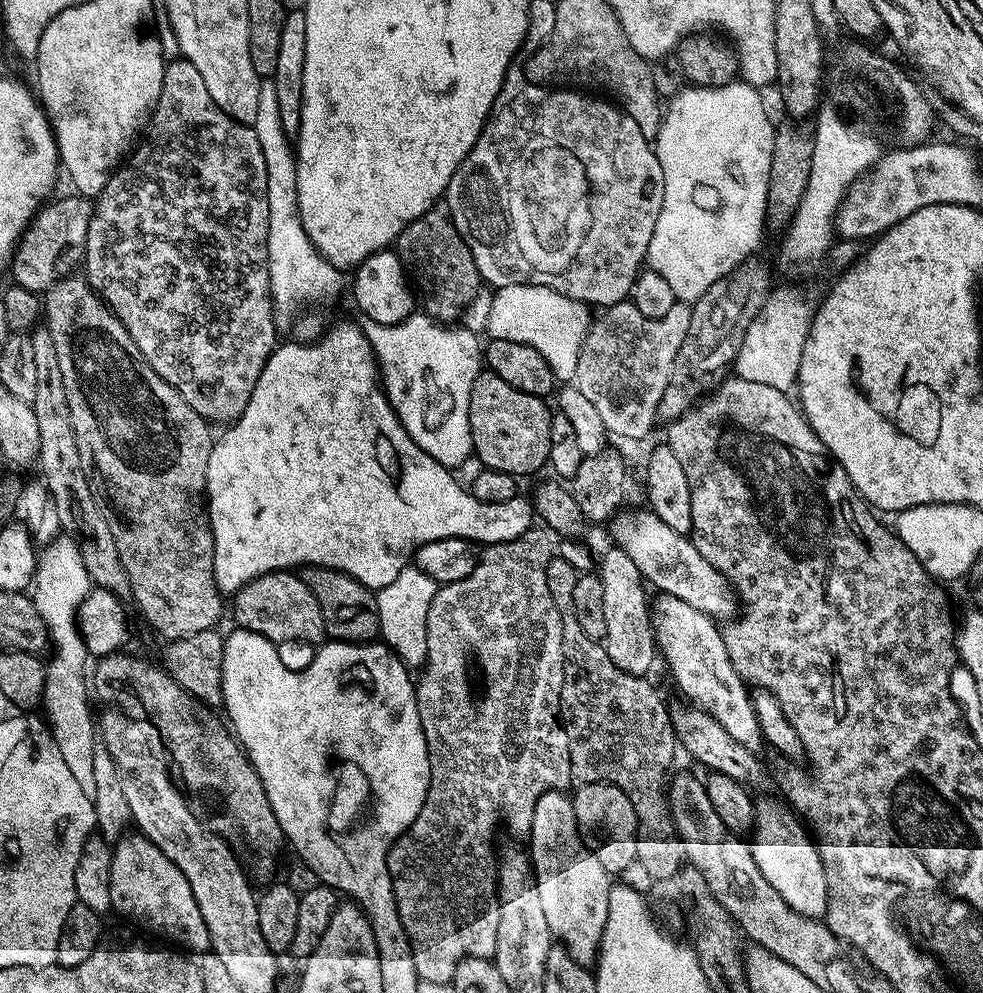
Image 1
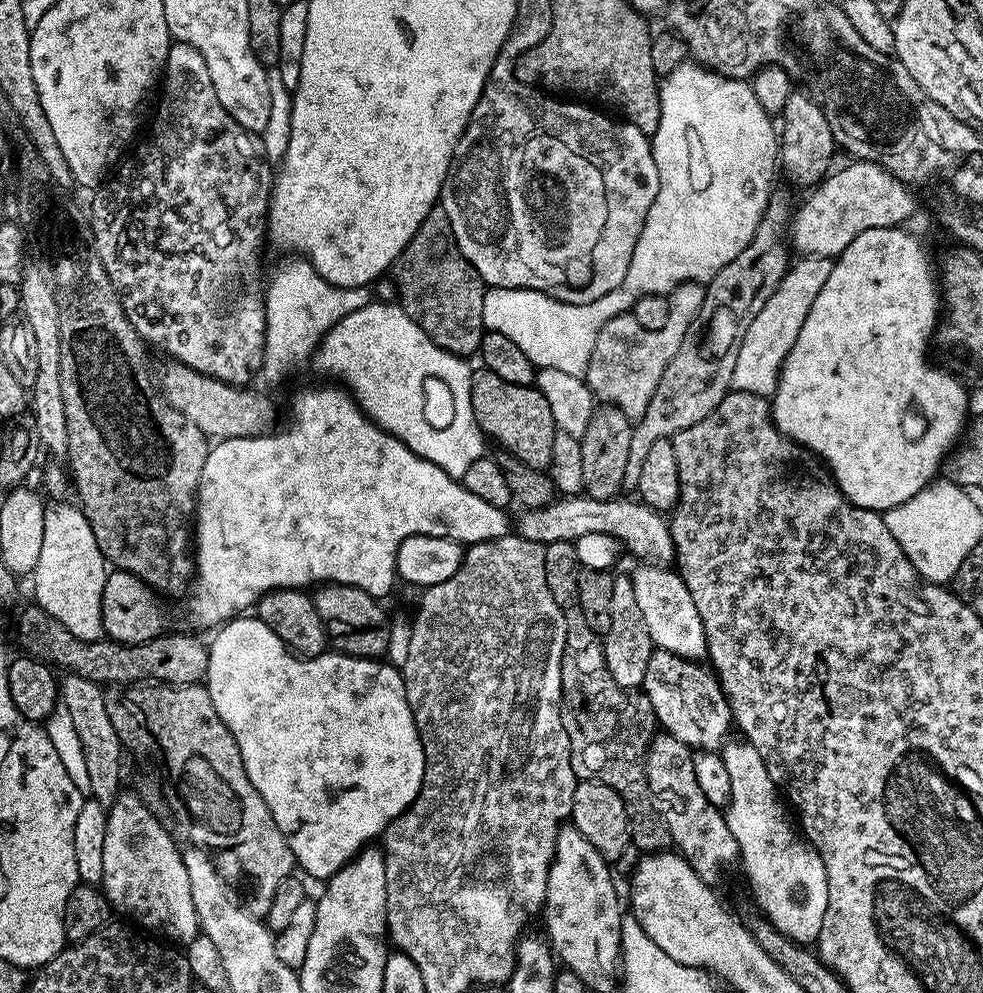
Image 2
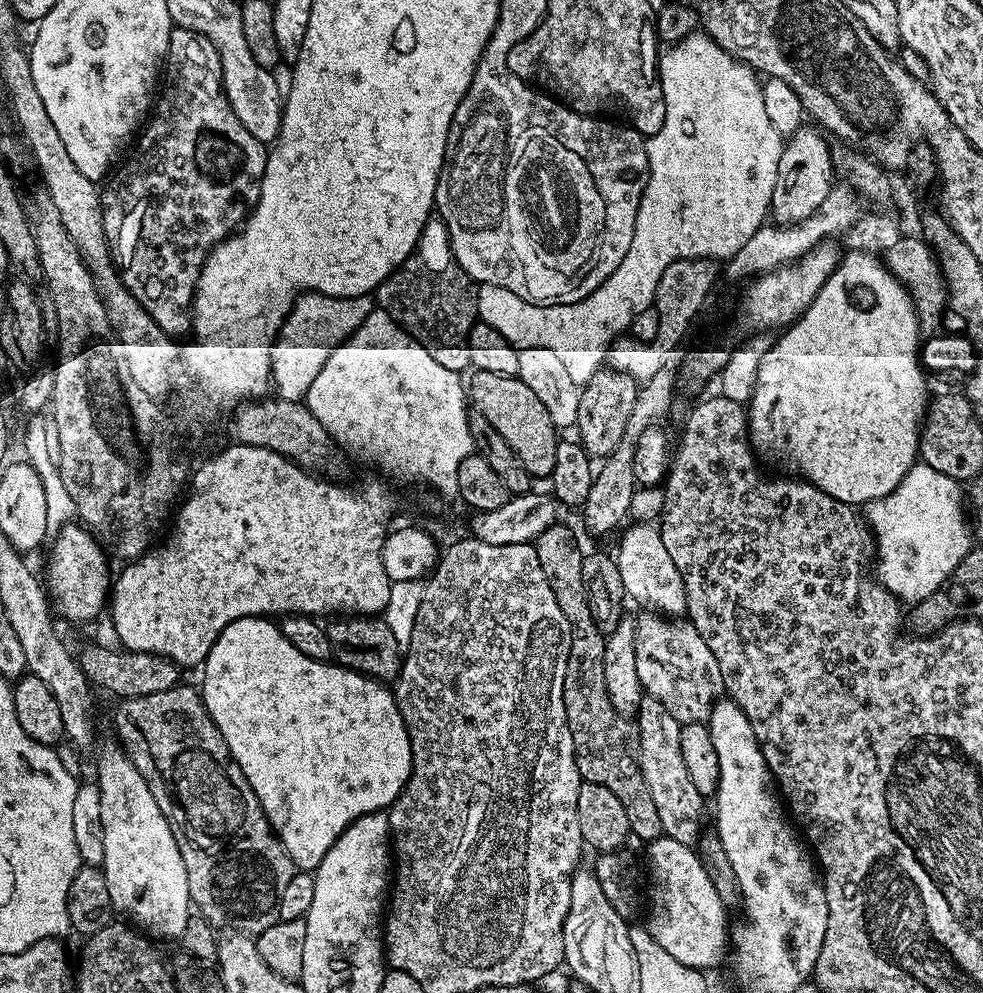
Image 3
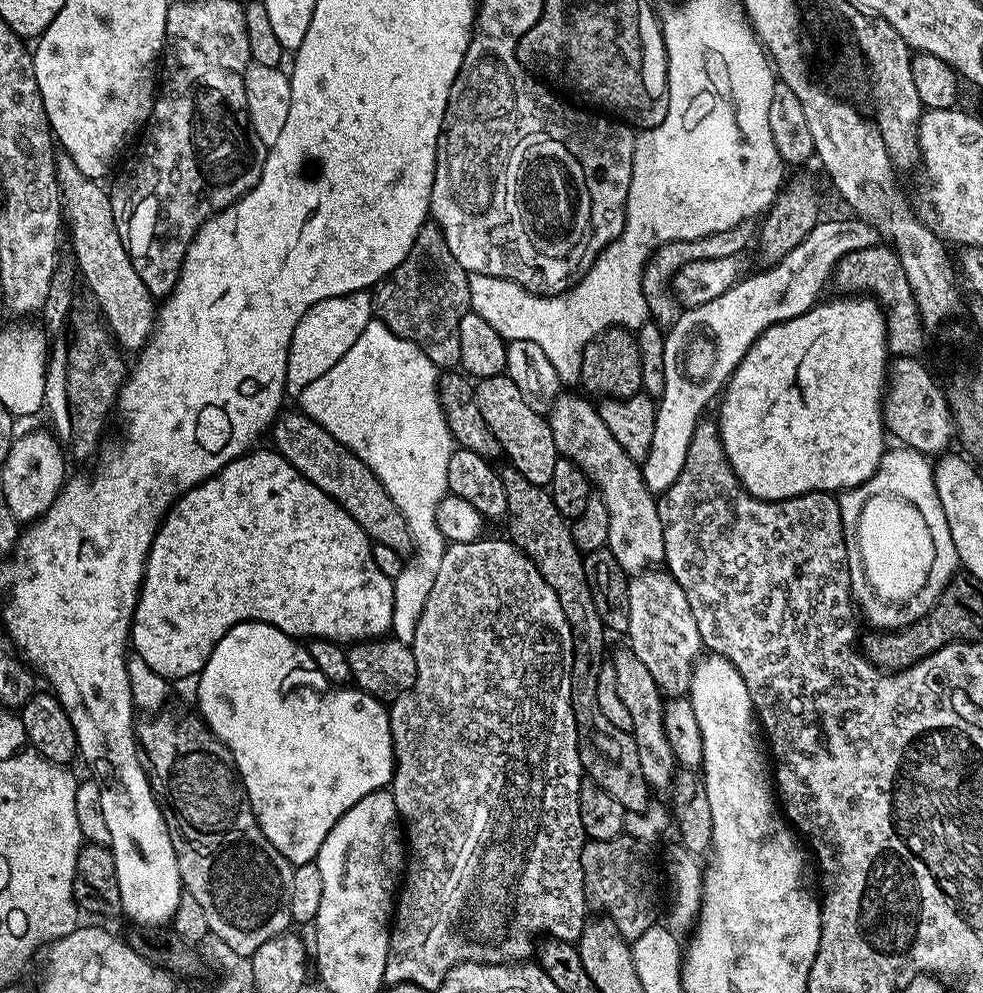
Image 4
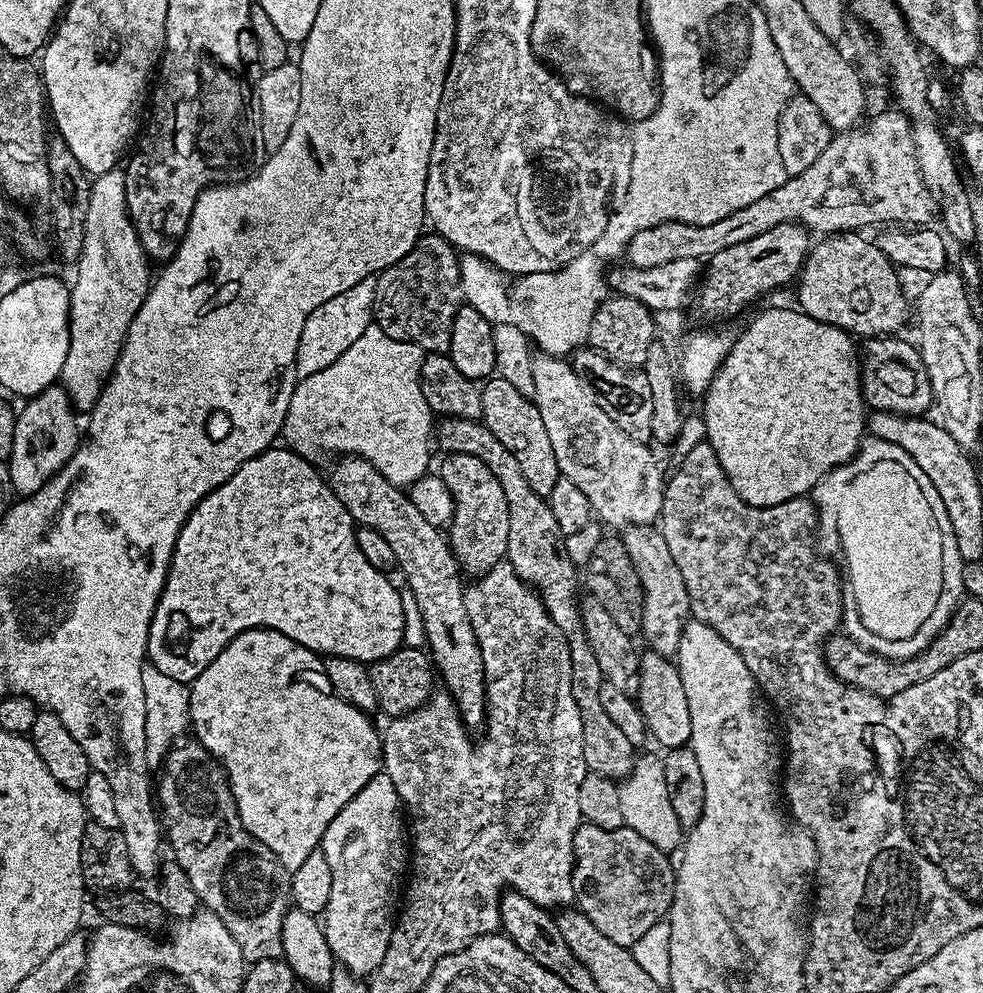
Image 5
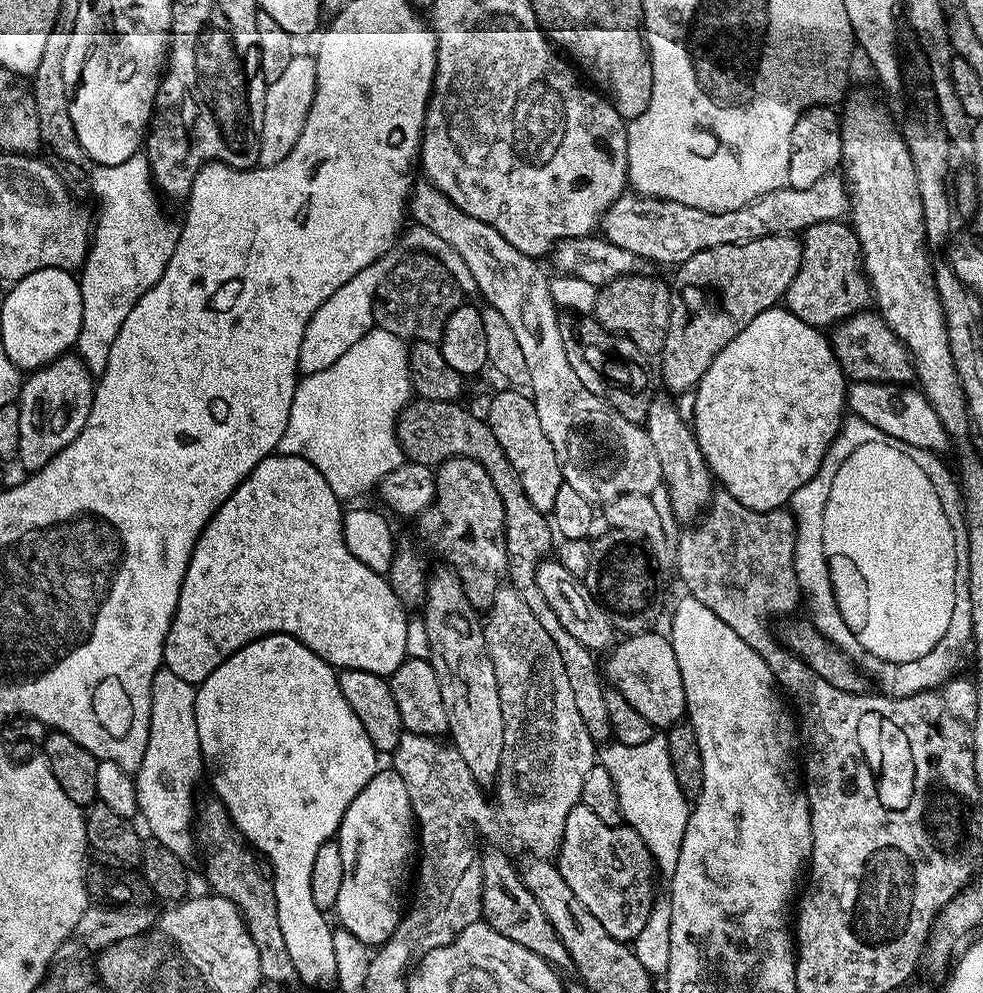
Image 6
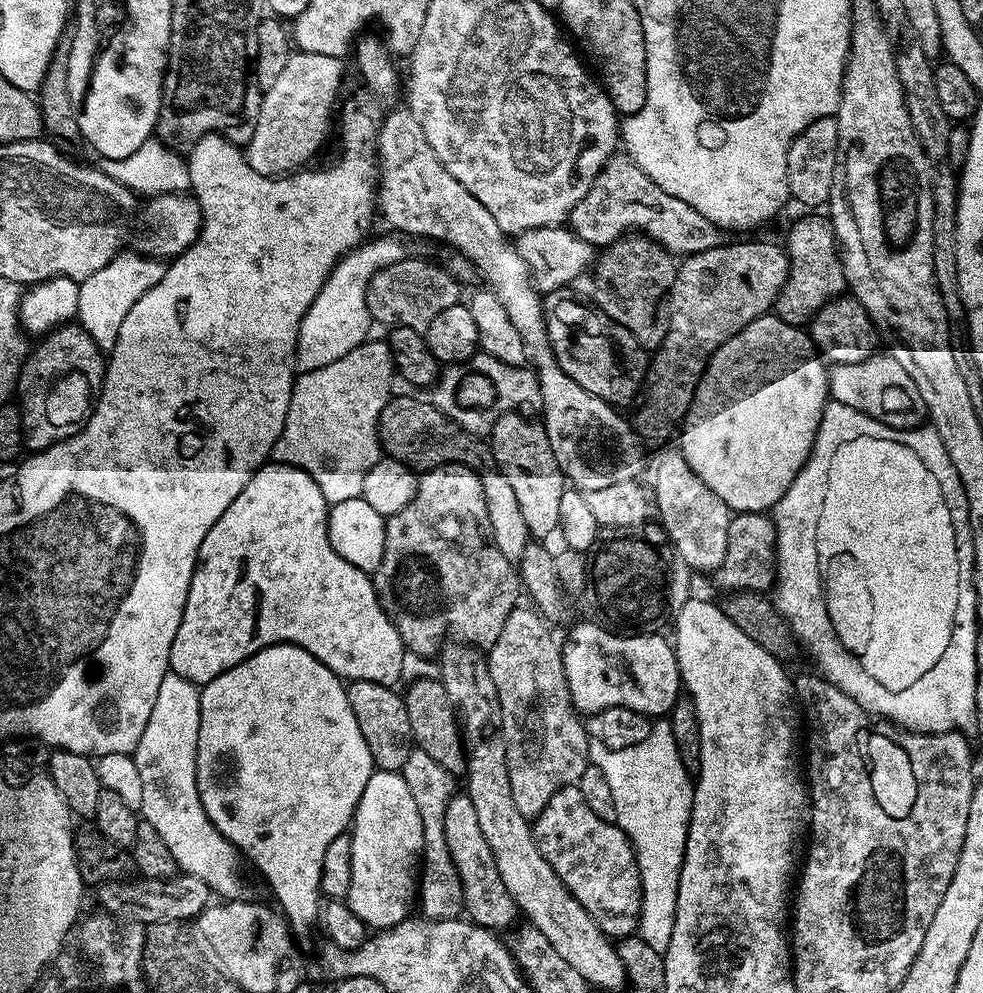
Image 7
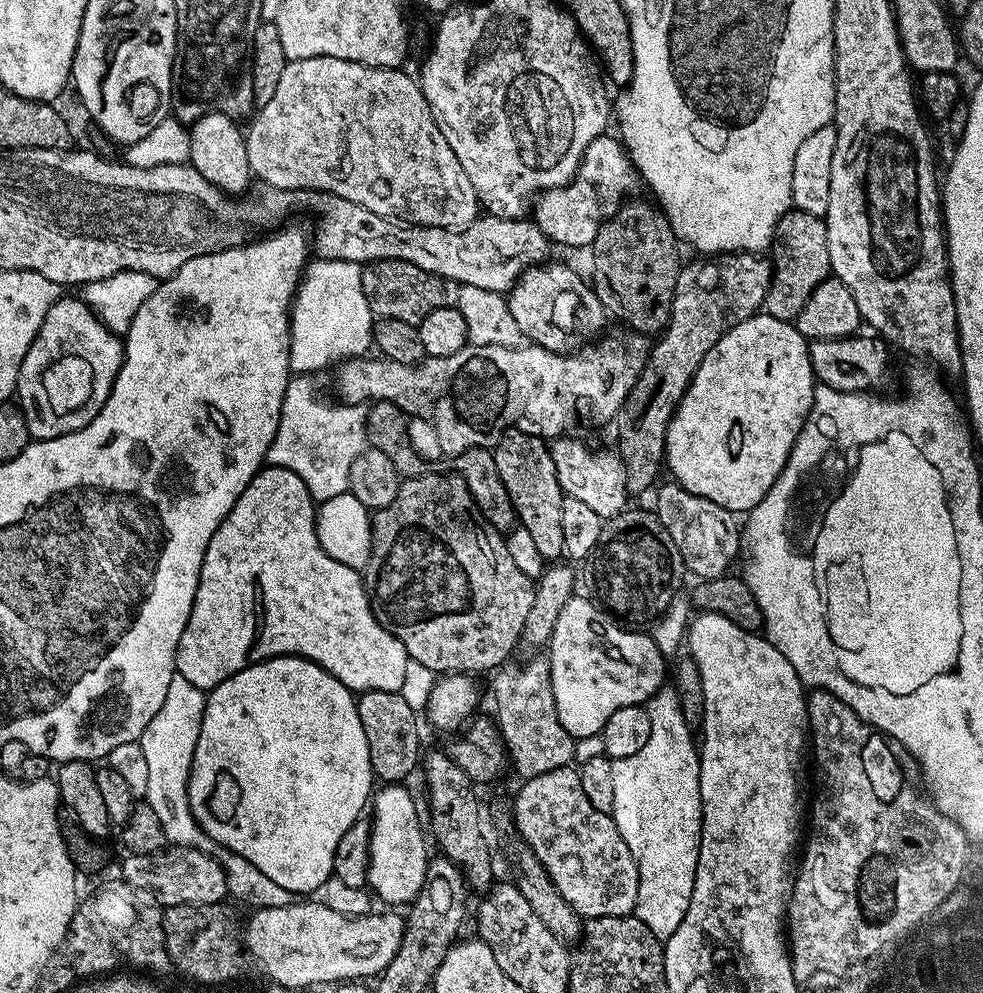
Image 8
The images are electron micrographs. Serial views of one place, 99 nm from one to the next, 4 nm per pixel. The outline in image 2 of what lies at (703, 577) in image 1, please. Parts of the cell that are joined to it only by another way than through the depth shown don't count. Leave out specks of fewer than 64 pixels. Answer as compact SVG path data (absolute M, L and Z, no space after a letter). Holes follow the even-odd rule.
M583 494L557 498L541 508L530 508L521 511L520 521L515 521L515 531L522 538L539 544L553 544L559 540L575 542L584 534L610 534L620 540L623 547L634 555L651 558L661 566L673 563L676 548L672 545L672 530L669 521L661 513L649 508L643 502L632 500L595 500Z

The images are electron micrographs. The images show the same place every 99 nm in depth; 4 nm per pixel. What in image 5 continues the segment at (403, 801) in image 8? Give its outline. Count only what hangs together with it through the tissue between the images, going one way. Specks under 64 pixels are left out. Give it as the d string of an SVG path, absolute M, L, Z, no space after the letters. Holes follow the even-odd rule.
M383 770L376 773L346 806L326 826L322 841L325 858L330 864L333 878L330 898L322 915L324 937L333 957L354 976L367 977L386 958L386 946L390 946L394 917L402 900L402 885L406 880L406 869L410 864L410 844L406 839L406 828L400 825L402 805L400 795Z

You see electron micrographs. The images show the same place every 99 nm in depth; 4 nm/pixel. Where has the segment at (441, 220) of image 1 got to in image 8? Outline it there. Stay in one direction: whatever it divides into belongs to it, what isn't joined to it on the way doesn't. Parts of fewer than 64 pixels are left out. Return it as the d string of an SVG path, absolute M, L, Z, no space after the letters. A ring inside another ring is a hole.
M374 260L362 268L362 290L376 318L398 318L418 326L422 318L430 314L430 310L454 308L458 302L459 289L460 285L453 280L443 280L440 276L418 270L418 266L401 260Z

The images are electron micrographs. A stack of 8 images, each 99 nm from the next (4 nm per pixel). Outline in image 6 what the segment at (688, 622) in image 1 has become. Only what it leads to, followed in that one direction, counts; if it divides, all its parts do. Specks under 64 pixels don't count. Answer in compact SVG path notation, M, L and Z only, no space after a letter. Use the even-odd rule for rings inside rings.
M427 182L417 183L413 187L410 216L415 223L426 226L426 230L434 230L434 234L450 242L450 246L454 246L454 250L462 254L470 274L474 274L476 292L484 295L490 307L498 310L498 314L502 314L502 318L506 318L506 323L513 328L526 358L526 367L530 370L530 395L536 403L542 430L546 430L546 438L550 438L554 454L558 454L565 484L574 486L574 490L578 490L578 494L582 494L582 498L586 498L593 506L606 505L626 494L646 496L655 493L655 488L661 487L663 470L654 444L650 442L648 429L622 418L622 414L614 411L602 398L590 394L590 390L586 390L586 386L578 382L578 374L574 374L574 366L570 366L569 345L566 340L564 344L564 336L560 333L560 320L556 317L558 309L552 297L550 276L540 269L541 261L514 250L514 246L510 246L510 242L506 242L506 238L502 238L502 234L498 234L494 226L458 210L458 206L450 202L450 198L446 198Z

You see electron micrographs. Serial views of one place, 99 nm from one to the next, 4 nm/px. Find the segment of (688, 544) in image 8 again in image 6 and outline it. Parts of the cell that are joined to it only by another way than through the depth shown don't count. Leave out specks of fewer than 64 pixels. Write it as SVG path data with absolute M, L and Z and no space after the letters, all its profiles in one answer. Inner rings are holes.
M661 392L653 395L650 410L644 426L650 434L650 442L658 453L659 464L662 466L662 480L664 488L668 490L668 507L672 511L677 523L693 523L707 507L714 487L714 480L709 471L693 427L682 418L672 399L667 393Z

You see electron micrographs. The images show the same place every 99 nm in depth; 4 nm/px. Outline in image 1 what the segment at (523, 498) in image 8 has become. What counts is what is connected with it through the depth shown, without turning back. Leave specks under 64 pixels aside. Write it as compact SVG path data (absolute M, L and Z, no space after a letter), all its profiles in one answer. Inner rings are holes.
M482 370L474 378L472 383L472 389L470 390L470 410L468 411L468 417L470 418L470 434L472 435L472 451L475 459L480 459L479 462L483 467L490 470L502 470L506 474L517 478L523 478L528 476L531 472L536 472L540 467L545 467L548 464L548 455L550 454L550 422L552 421L553 413L548 412L548 408L544 405L545 401L539 396L534 394L526 394L522 390L514 390L514 386L510 386L510 382L502 382L502 378L498 378L498 374L493 372Z

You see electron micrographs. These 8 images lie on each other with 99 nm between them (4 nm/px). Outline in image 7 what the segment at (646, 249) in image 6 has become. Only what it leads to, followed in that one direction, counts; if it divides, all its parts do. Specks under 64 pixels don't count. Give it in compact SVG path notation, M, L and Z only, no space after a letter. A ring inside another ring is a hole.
M613 154L602 166L598 178L586 190L586 196L568 215L567 223L573 232L593 246L607 246L620 236L639 230L661 244L677 258L693 256L721 243L722 232L710 218L698 214L694 206L686 206L682 198L666 194L626 154Z

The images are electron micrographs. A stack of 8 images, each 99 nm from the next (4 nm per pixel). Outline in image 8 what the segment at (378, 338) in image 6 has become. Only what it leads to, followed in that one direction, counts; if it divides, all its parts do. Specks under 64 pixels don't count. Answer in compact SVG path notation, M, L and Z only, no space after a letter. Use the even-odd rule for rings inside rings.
M290 382L282 398L278 430L274 434L274 442L270 442L266 457L271 467L285 468L298 474L298 478L306 482L306 490L310 490L316 502L348 491L350 466L354 466L354 458L358 458L358 454L369 447L366 434L367 407L364 404L332 400L320 396L320 388L316 384Z

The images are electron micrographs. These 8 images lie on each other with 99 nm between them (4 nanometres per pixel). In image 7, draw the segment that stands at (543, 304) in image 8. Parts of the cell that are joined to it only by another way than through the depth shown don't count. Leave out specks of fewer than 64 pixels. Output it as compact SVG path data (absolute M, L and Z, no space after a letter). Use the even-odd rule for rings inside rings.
M571 287L559 288L543 297L546 334L552 343L558 366L582 390L602 398L607 404L631 405L640 395L640 388L648 373L649 349L643 348L622 326L613 324L603 312L591 303L583 304L572 297Z

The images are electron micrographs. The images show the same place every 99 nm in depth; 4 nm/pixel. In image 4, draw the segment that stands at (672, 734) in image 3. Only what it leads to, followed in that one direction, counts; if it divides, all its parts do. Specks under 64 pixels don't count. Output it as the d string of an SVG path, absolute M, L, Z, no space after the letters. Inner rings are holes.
M621 646L616 653L611 653L610 663L614 666L614 674L618 678L618 694L630 710L631 734L636 739L638 746L638 763L642 765L642 774L646 778L649 789L671 789L672 780L678 771L678 761L674 750L670 746L670 738L666 738L664 725L664 701L658 682L654 682L650 670L642 666L642 658L634 654L634 650Z

